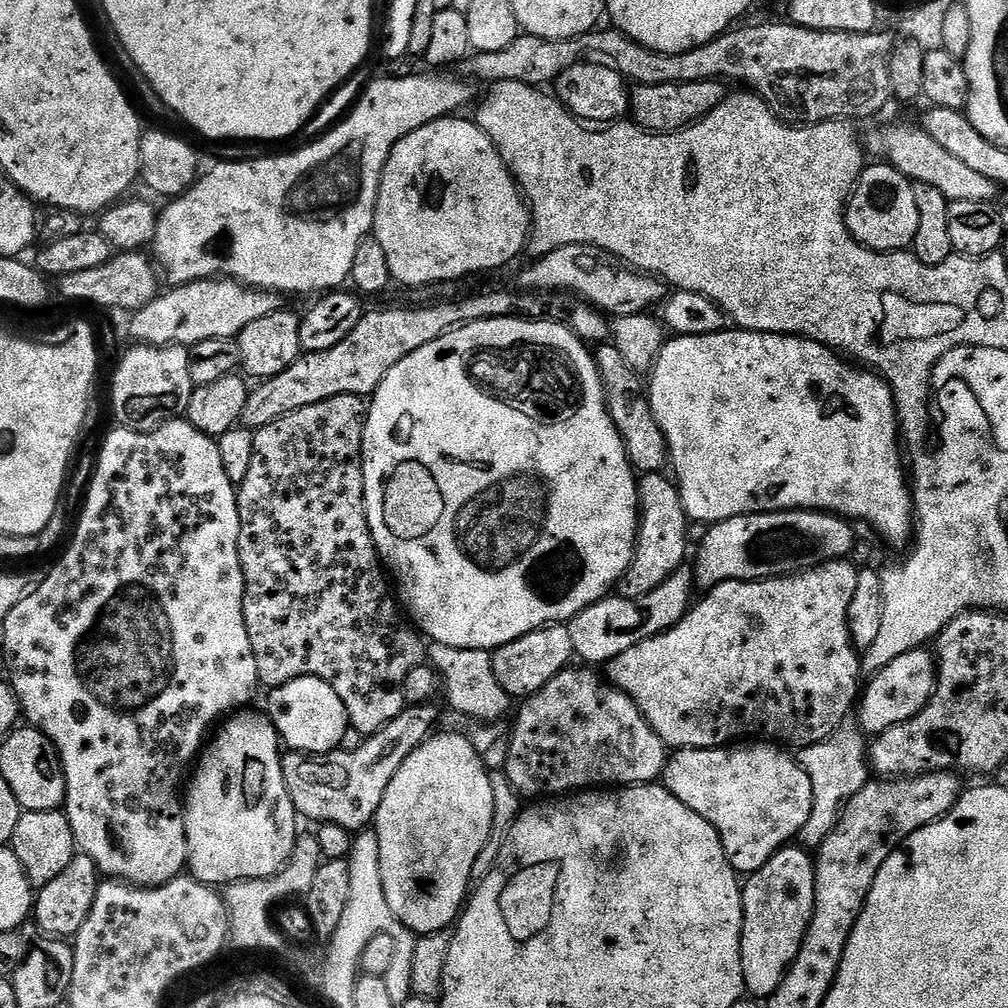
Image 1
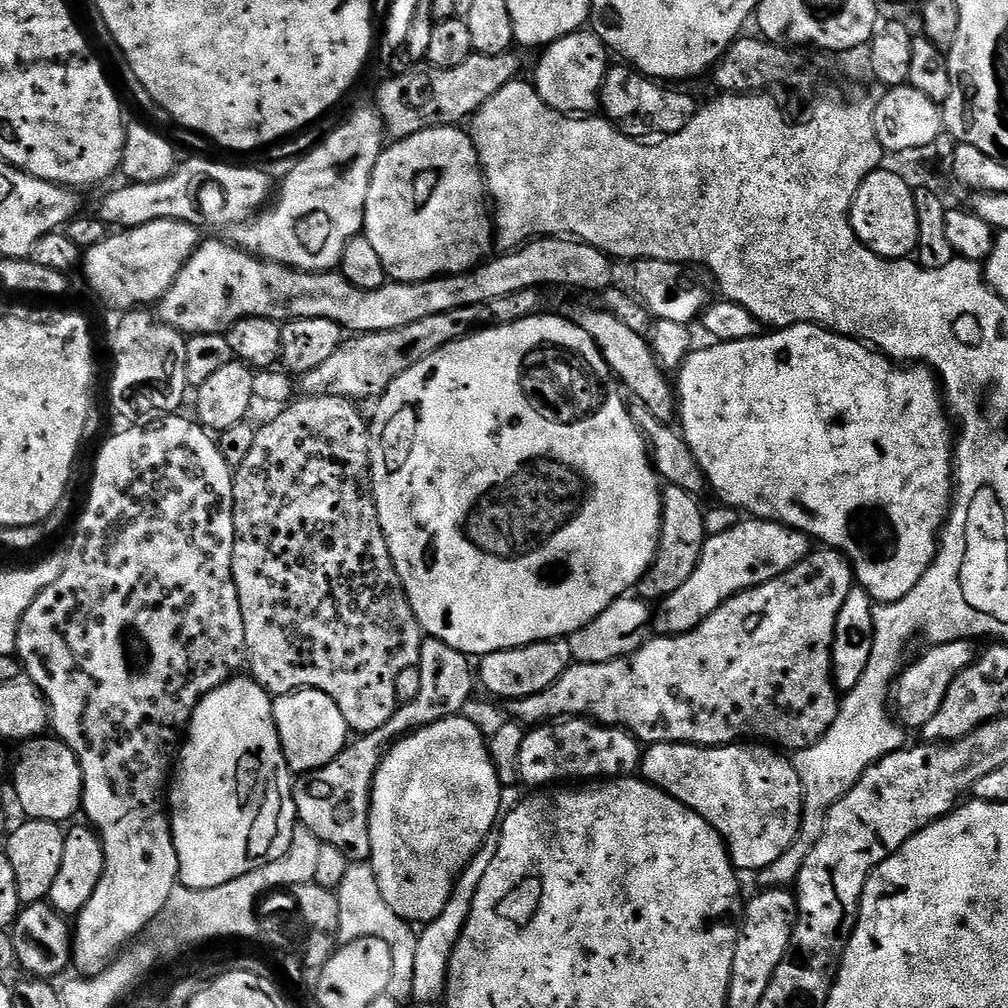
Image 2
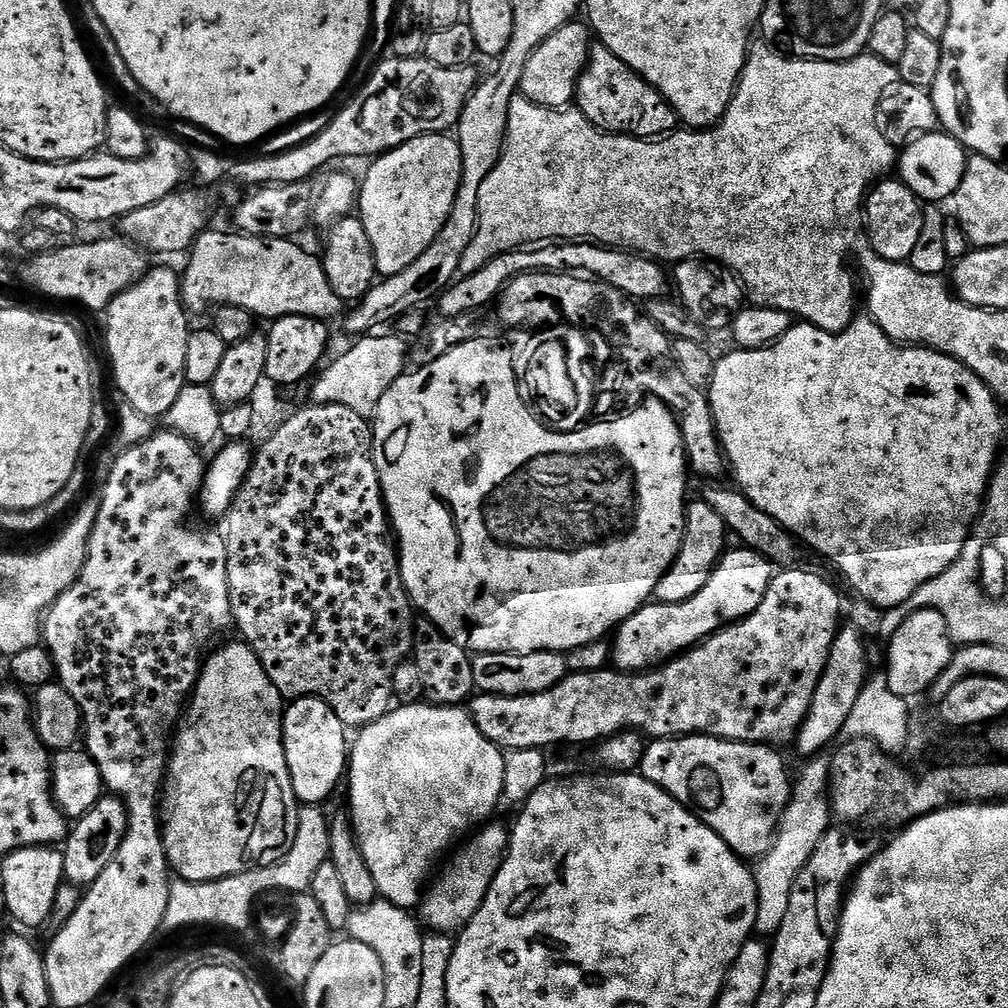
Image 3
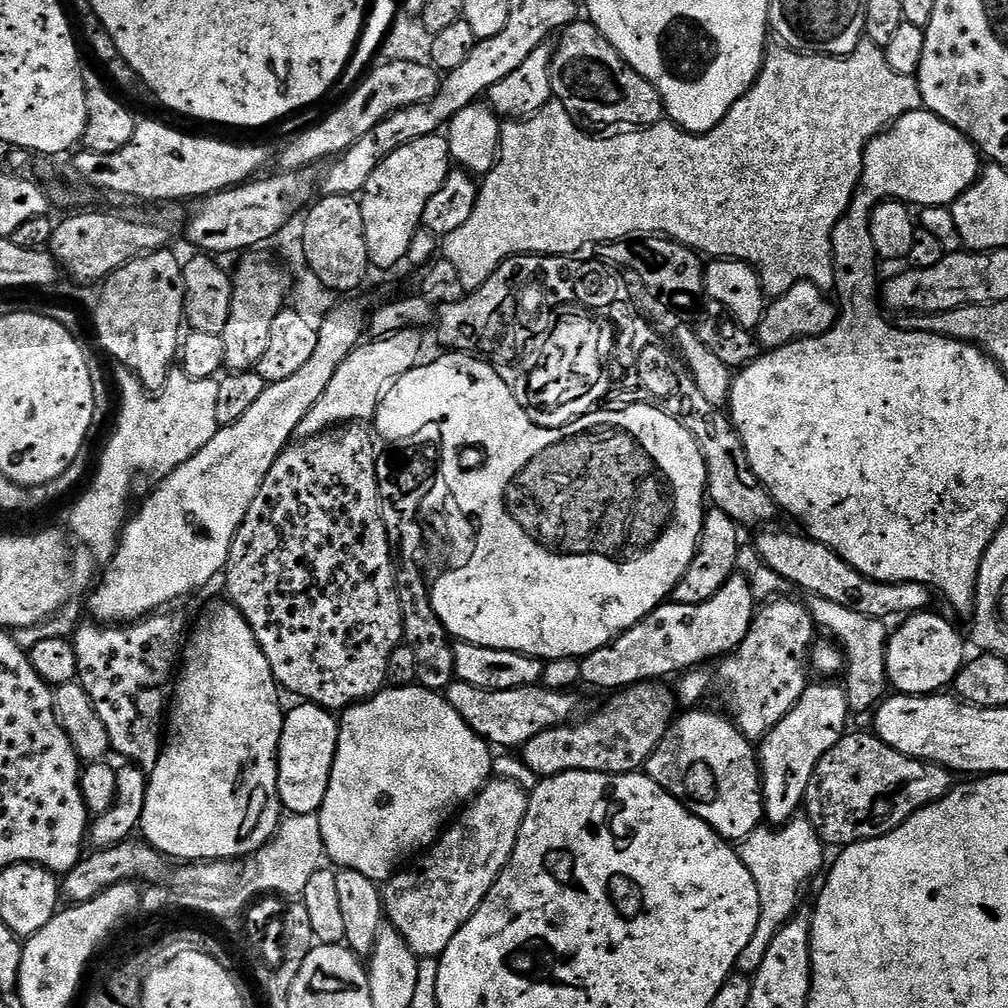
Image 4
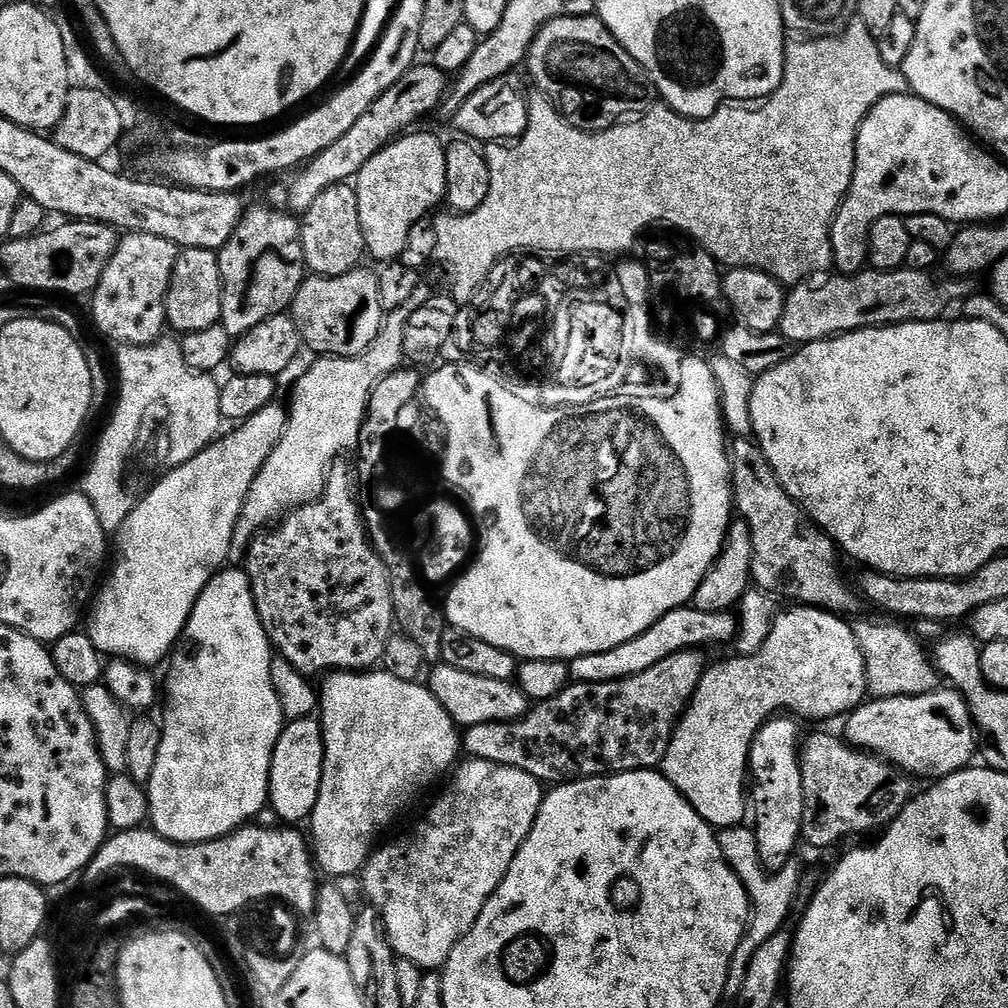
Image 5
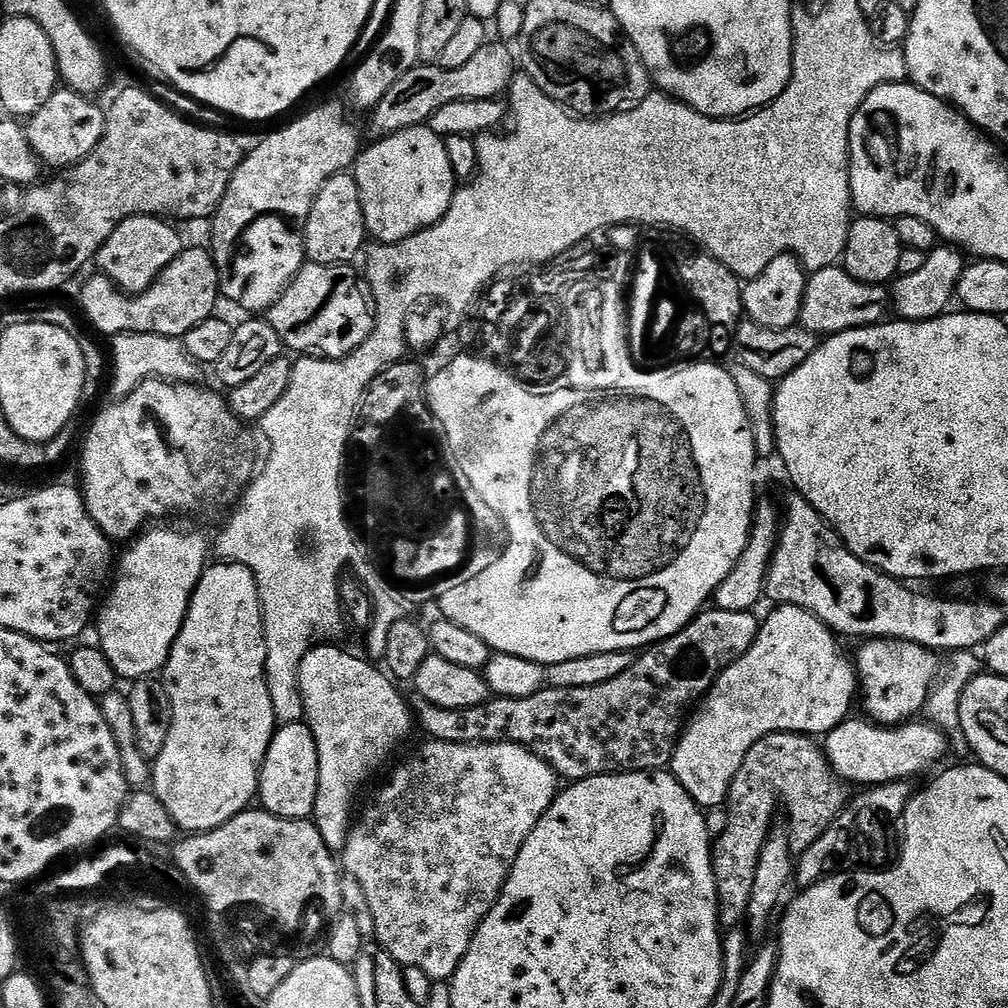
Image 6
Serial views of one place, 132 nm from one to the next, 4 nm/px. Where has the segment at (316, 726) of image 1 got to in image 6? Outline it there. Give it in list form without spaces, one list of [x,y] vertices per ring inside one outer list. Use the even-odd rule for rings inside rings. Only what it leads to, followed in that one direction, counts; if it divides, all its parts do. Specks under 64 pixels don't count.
[[[304,722],[279,725],[260,767],[259,803],[264,803],[261,804],[263,811],[274,814],[278,818],[307,820],[314,810],[314,798],[318,798],[318,746],[314,742],[314,734]]]

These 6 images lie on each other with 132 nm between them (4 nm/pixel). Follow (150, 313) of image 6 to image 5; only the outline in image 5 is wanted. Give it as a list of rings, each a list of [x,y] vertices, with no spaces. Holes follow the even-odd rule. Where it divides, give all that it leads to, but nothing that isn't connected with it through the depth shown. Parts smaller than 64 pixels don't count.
[[[183,249],[176,257],[170,290],[164,303],[168,315],[167,327],[171,331],[173,328],[176,334],[194,330],[210,330],[210,326],[220,322],[223,297],[219,255],[210,250]]]

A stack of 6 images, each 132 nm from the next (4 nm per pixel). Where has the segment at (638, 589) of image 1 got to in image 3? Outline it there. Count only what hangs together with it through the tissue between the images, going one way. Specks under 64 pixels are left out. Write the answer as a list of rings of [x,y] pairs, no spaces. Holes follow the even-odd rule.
[[[696,498],[696,501],[689,503],[684,510],[684,541],[674,558],[674,562],[667,570],[664,576],[651,594],[651,599],[658,604],[677,604],[686,602],[686,598],[694,598],[698,590],[702,588],[712,576],[712,572],[719,564],[721,556],[726,549],[726,534],[728,527],[726,522],[714,510],[714,506],[707,504],[703,498]]]

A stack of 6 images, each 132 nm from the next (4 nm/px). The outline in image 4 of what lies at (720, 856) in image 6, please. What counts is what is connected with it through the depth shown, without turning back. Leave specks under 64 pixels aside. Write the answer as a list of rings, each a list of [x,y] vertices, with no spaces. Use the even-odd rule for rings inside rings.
[[[849,731],[814,766],[802,808],[825,845],[847,846],[890,834],[890,830],[920,808],[942,799],[953,787],[953,773],[941,764],[898,754],[871,731]]]

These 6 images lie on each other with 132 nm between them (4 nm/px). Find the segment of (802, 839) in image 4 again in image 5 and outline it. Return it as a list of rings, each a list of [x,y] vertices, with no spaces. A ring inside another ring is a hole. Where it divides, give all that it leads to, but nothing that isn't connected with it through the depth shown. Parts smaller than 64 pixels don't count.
[[[737,826],[719,829],[718,839],[722,858],[726,858],[728,865],[744,881],[744,889],[750,905],[750,923],[744,932],[742,942],[738,942],[738,950],[734,950],[734,958],[730,962],[728,971],[728,981],[724,987],[725,997],[735,998],[742,990],[742,982],[746,982],[746,970],[750,970],[750,958],[754,958],[758,946],[762,946],[762,942],[766,942],[766,938],[778,934],[778,930],[789,923],[788,920],[792,916],[792,903],[800,889],[802,868],[799,868],[799,863],[793,862],[786,865],[781,872],[765,874],[766,869],[761,866],[758,858],[756,833],[751,827]]]

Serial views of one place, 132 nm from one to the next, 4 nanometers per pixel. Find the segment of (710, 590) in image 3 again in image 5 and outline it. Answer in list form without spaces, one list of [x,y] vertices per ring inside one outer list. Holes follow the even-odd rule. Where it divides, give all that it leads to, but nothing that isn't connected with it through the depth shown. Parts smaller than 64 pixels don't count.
[[[691,606],[670,610],[650,630],[646,630],[638,638],[630,638],[630,642],[622,642],[622,646],[614,646],[614,650],[606,650],[598,654],[582,654],[570,661],[568,675],[578,684],[597,684],[598,682],[614,682],[622,678],[630,678],[634,674],[642,674],[642,670],[650,670],[662,658],[670,658],[670,654],[707,649],[707,644],[724,644],[736,639],[737,617],[732,612],[703,612]]]

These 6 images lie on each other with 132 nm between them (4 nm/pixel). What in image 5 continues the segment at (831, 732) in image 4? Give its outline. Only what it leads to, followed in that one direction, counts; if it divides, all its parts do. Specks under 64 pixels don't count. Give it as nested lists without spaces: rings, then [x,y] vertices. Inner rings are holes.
[[[780,714],[766,720],[758,730],[748,755],[750,773],[750,824],[756,833],[758,858],[769,873],[781,872],[793,863],[796,847],[802,844],[804,795],[798,749],[802,735],[795,719]]]

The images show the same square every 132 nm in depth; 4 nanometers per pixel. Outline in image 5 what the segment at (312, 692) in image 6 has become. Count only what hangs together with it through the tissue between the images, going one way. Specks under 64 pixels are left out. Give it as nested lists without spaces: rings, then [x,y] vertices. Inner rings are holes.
[[[361,670],[359,672],[333,672],[323,677],[318,688],[318,719],[320,727],[324,730],[324,765],[322,766],[322,786],[318,790],[318,802],[314,806],[310,817],[312,824],[312,836],[310,835],[310,848],[314,853],[315,863],[321,873],[329,872],[329,877],[352,876],[361,871],[364,863],[372,855],[381,839],[380,831],[388,828],[395,822],[396,816],[400,816],[416,800],[416,795],[423,788],[428,788],[440,775],[451,773],[455,769],[462,756],[462,732],[461,729],[446,714],[446,710],[438,698],[423,683],[411,680],[402,682],[402,678],[394,678],[394,674],[383,670]]]

